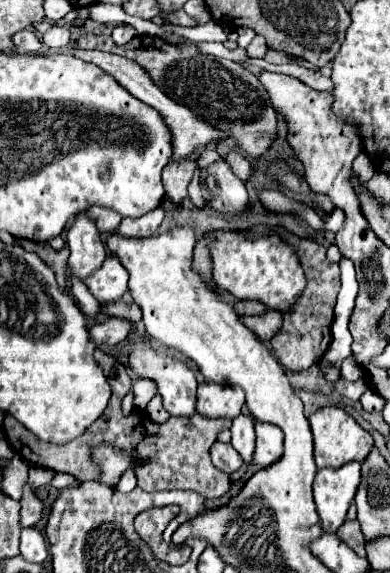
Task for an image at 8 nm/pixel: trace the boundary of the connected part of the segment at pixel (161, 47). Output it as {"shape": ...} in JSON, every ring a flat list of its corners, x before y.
{"shape":[[85,34,75,44,77,48,113,52,137,62,143,70,147,70,147,74,163,94,183,106,189,106,195,114,201,114,201,118,219,126,219,130,229,132,235,144,249,158,263,156,277,138,277,114,271,98,257,76,243,68,239,62,207,56,197,48,195,42,175,46,167,44,159,36,137,36,127,46,117,46,111,36]]}

